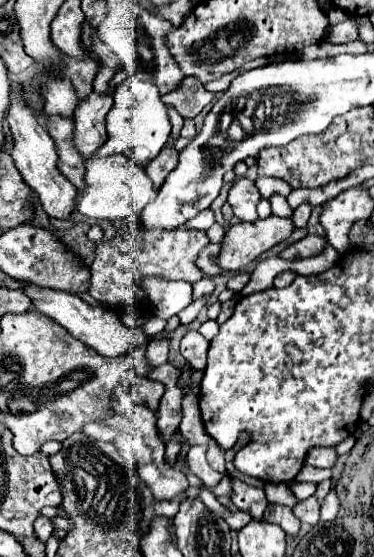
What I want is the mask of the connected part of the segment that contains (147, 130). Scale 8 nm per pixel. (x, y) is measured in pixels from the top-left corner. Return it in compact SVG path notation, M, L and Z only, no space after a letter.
M127 76L115 90L113 90L113 108L107 114L107 142L97 150L99 156L109 154L125 154L133 158L137 164L147 166L151 158L159 156L159 150L169 140L171 122L167 114L167 106L161 102L159 88L151 82L141 82L137 76Z

